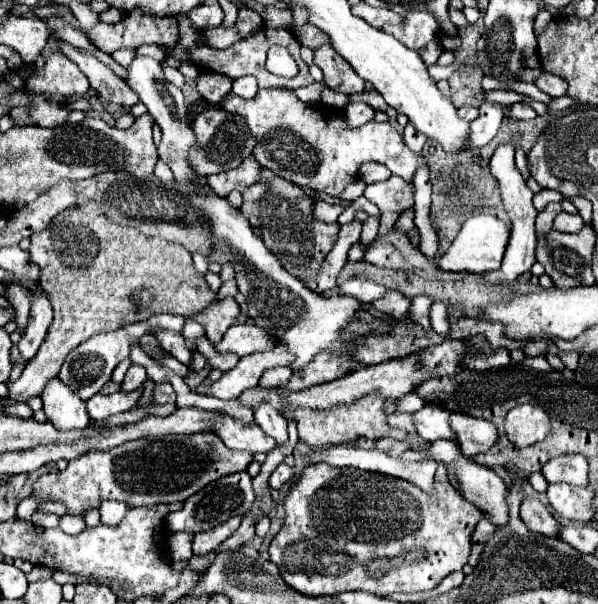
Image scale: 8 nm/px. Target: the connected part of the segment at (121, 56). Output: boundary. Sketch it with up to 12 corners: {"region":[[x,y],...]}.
{"region":[[118,49],[112,57],[128,67],[136,57],[136,49]]}

